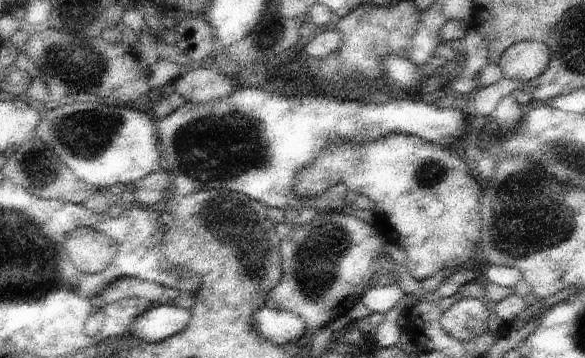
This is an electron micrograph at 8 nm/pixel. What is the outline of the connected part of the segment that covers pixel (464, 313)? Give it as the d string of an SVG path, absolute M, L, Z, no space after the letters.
M466 297L444 313L444 327L455 339L475 341L486 332L489 314L488 307L480 299Z

